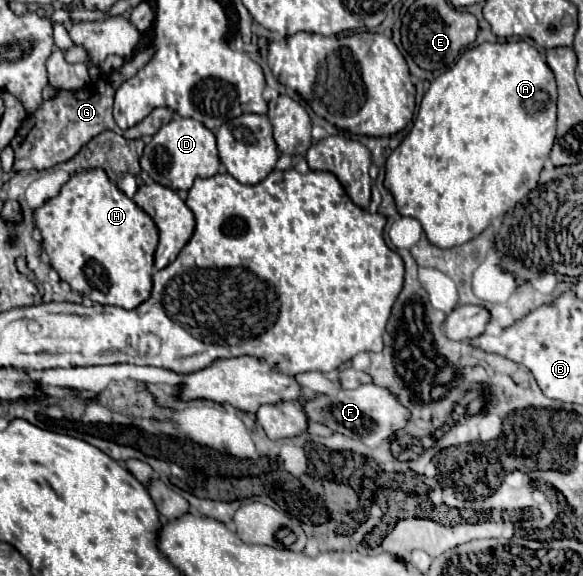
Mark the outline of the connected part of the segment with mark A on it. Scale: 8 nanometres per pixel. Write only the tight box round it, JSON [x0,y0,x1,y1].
[385,38,557,249]

